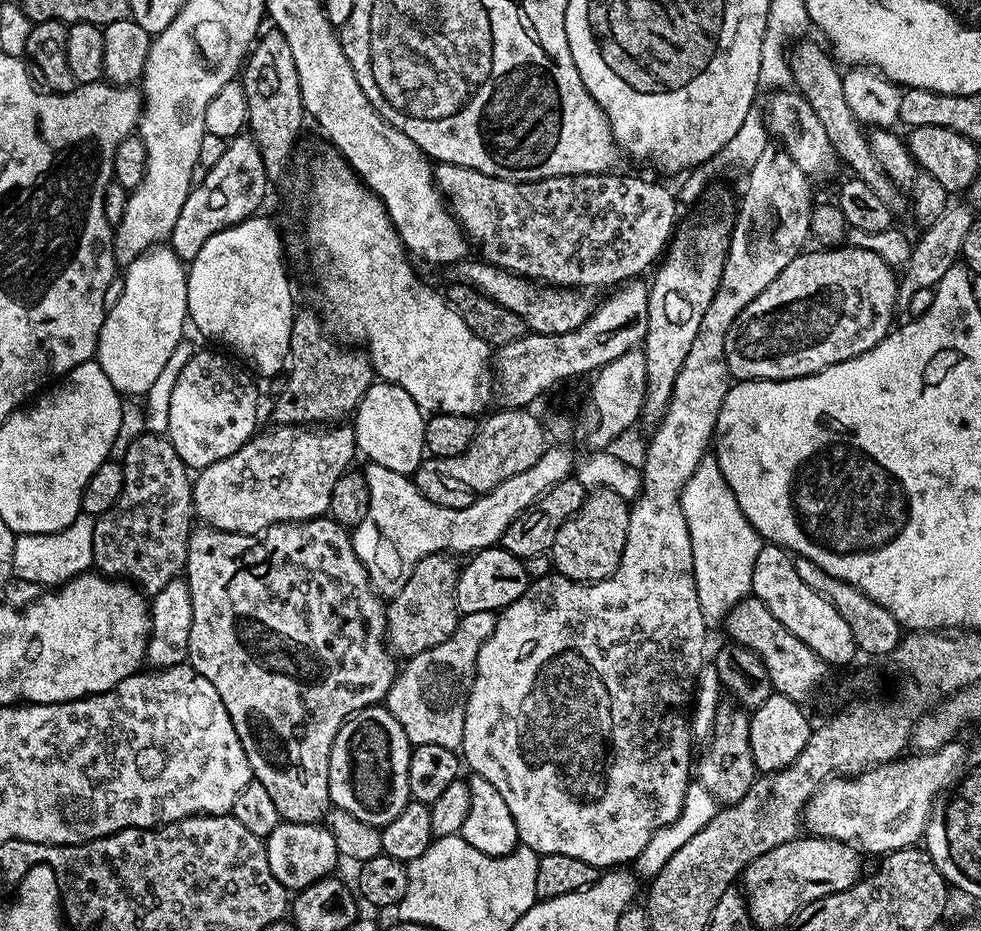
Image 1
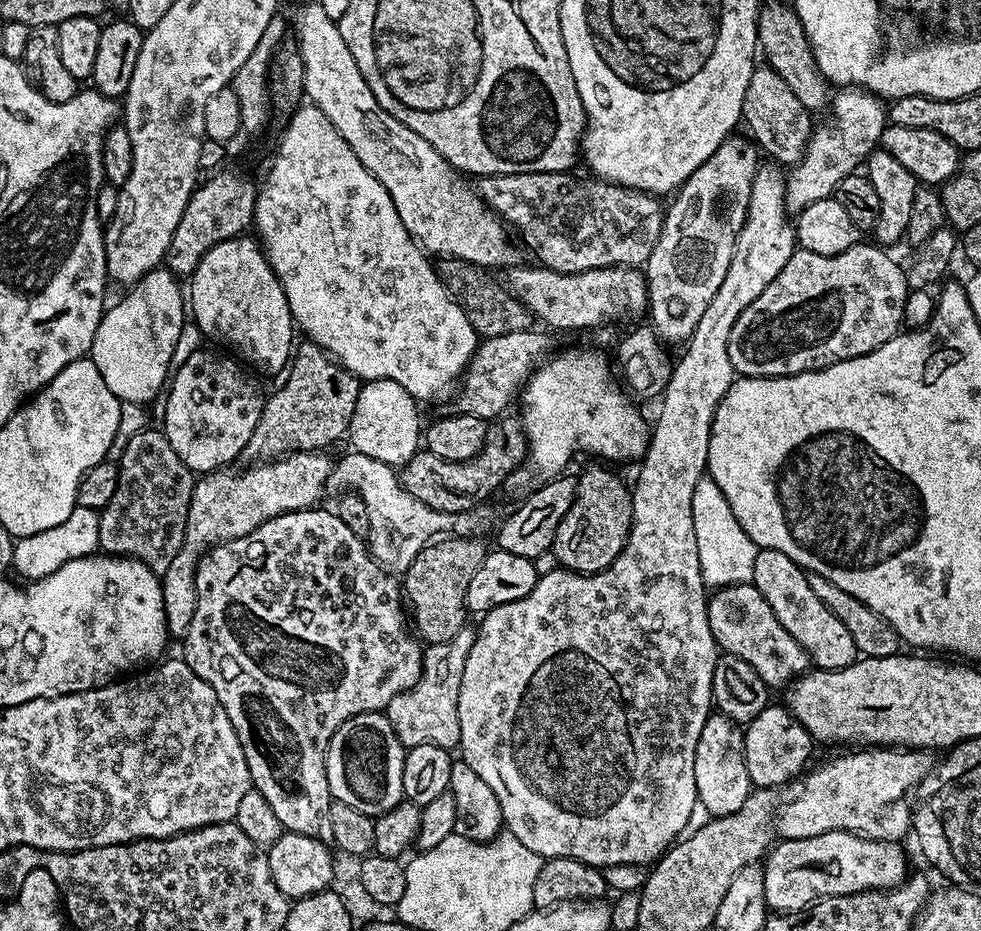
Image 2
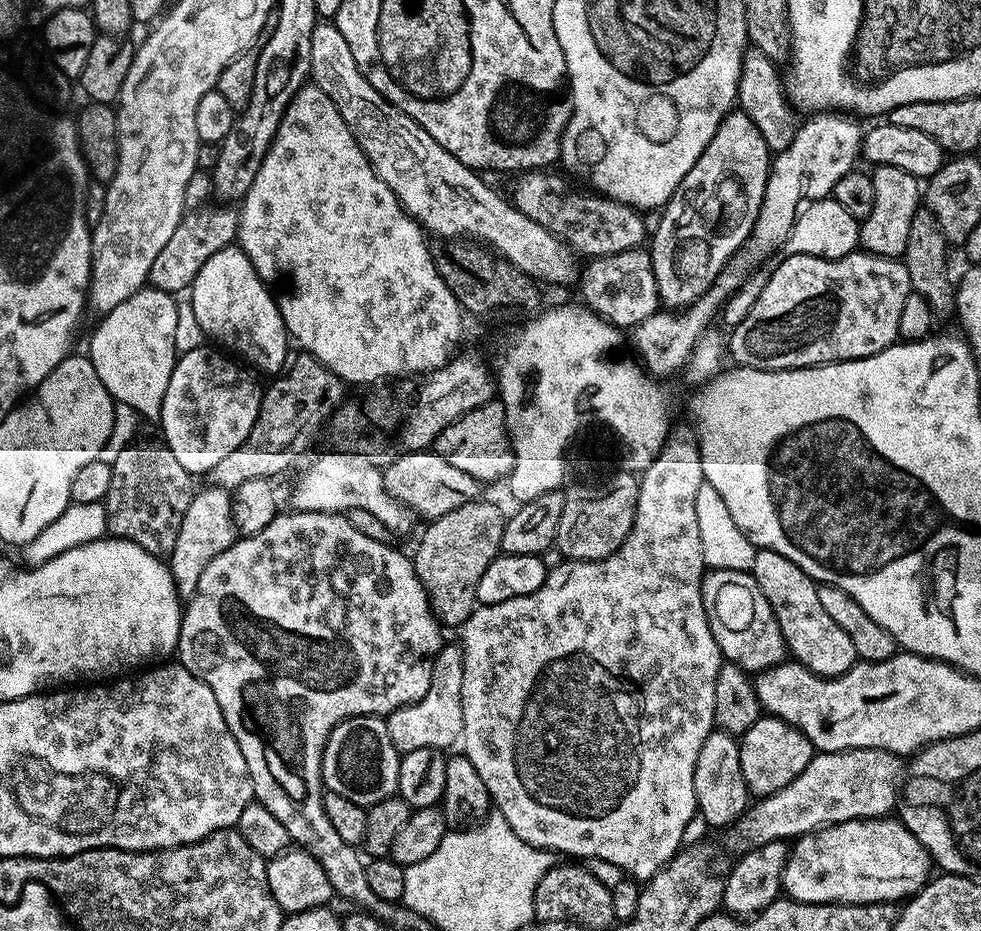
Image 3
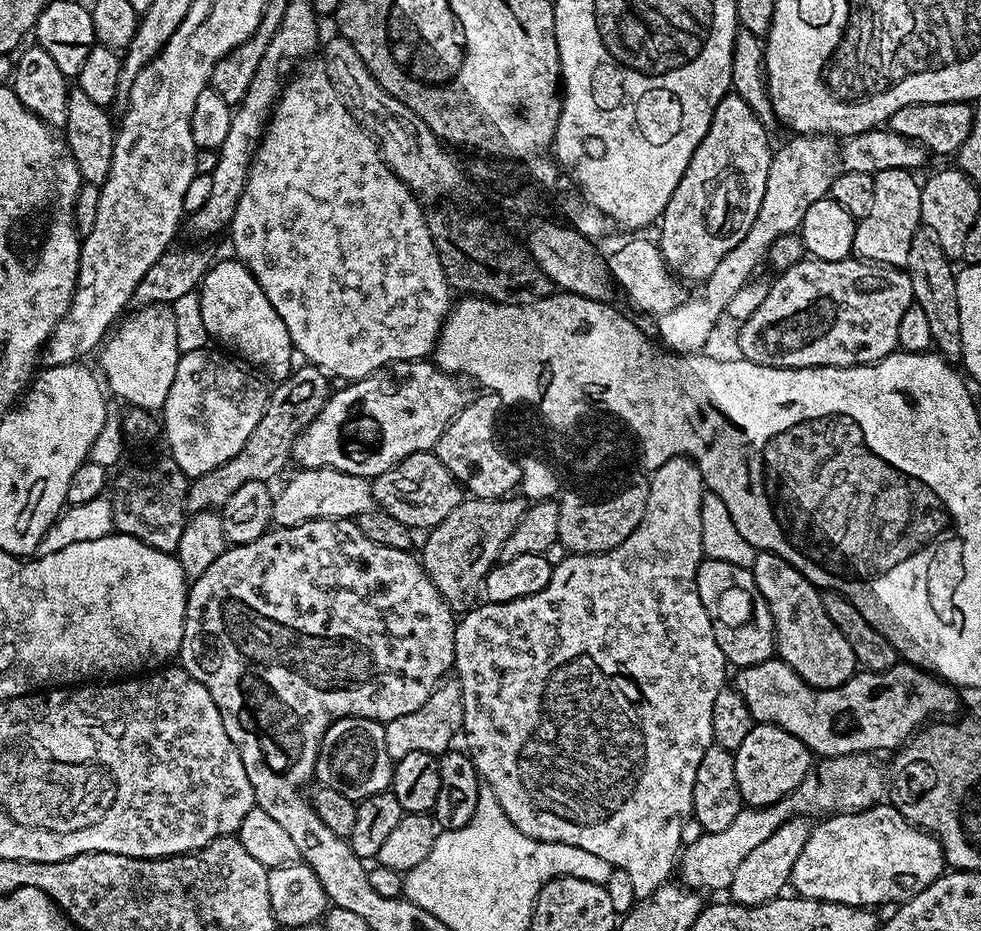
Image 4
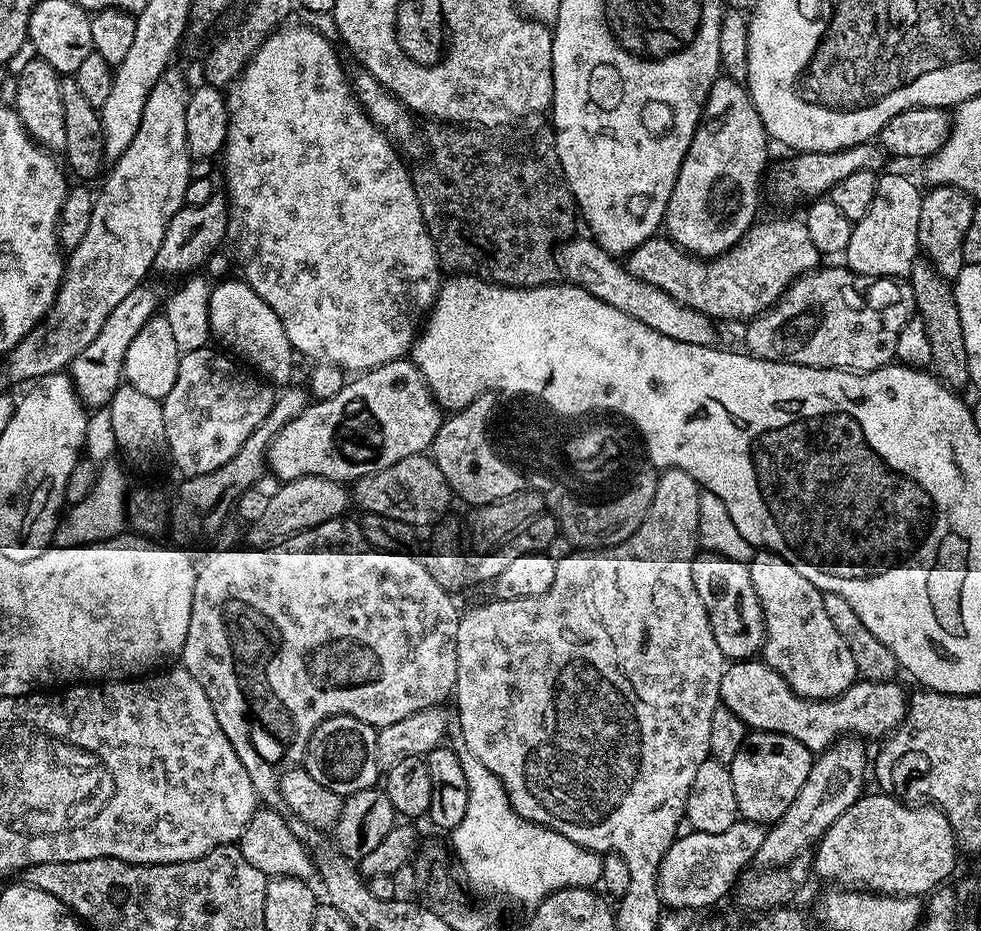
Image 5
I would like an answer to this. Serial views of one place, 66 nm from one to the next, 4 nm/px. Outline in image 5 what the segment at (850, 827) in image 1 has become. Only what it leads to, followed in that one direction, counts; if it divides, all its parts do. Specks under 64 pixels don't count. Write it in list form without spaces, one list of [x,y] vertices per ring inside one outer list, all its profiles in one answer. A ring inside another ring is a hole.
[[[740,818],[730,830],[722,830],[722,834],[702,834],[691,830],[677,835],[676,841],[666,850],[660,863],[660,873],[656,875],[656,885],[660,887],[661,905],[672,908],[708,908],[716,904],[724,895],[733,891],[742,873],[755,861],[758,846],[762,846],[766,828],[762,824],[751,824]]]

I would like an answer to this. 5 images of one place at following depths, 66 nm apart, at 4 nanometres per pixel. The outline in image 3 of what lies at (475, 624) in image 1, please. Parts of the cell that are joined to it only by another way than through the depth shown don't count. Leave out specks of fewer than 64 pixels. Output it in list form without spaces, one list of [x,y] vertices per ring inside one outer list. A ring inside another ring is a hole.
[[[456,642],[445,643],[432,666],[430,690],[413,704],[395,708],[386,719],[390,730],[390,742],[394,742],[396,751],[403,754],[410,750],[439,748],[448,750],[452,743],[461,739],[464,723],[462,722],[462,670],[464,654]]]

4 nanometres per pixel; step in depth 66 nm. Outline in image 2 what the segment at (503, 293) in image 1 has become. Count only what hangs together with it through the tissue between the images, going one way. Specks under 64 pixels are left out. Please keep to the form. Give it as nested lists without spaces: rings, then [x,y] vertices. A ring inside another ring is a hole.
[[[527,262],[513,264],[503,273],[508,293],[516,296],[537,321],[552,328],[596,328],[607,320],[624,320],[627,316],[644,316],[648,307],[648,281],[639,267],[599,268],[585,272],[555,272],[543,266],[531,268]]]

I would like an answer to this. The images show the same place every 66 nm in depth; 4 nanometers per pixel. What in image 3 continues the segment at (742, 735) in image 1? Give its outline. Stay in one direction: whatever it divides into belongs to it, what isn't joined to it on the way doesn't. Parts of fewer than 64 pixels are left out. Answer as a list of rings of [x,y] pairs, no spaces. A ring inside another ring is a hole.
[[[713,730],[698,750],[698,762],[694,766],[694,794],[696,810],[709,829],[727,829],[736,823],[748,809],[750,793],[746,778],[742,778],[740,741],[728,732]]]

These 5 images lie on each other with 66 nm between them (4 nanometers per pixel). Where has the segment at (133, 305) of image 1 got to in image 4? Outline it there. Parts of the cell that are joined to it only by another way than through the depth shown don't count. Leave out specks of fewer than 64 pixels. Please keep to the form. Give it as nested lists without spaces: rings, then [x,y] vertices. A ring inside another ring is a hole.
[[[146,304],[135,311],[128,321],[125,319],[117,323],[114,331],[105,339],[98,352],[99,371],[102,376],[104,371],[103,379],[111,395],[113,392],[121,396],[125,405],[156,414],[163,409],[166,394],[170,394],[170,386],[174,386],[174,374],[178,370],[182,353],[178,350],[178,334],[169,305]]]

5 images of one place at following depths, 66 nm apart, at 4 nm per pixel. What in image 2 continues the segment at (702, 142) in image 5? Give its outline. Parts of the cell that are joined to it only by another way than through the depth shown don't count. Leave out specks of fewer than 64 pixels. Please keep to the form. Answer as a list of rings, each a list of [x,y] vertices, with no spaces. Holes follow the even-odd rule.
[[[733,134],[724,140],[714,154],[690,178],[680,185],[671,197],[672,205],[667,205],[662,222],[662,230],[654,250],[646,265],[648,281],[647,315],[652,315],[650,327],[665,345],[683,345],[692,336],[694,326],[698,326],[698,318],[706,311],[706,306],[714,294],[718,294],[718,286],[722,286],[722,278],[726,278],[726,270],[730,270],[730,258],[734,254],[734,246],[742,226],[746,222],[746,214],[750,206],[750,190],[754,186],[756,169],[762,163],[761,153],[755,143],[743,135]]]

